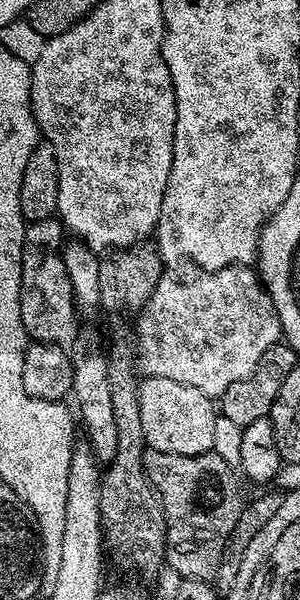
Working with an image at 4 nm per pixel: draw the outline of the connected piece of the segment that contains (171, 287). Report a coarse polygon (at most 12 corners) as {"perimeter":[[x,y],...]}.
{"perimeter":[[253,268],[158,282],[136,361],[211,399],[283,340]]}

